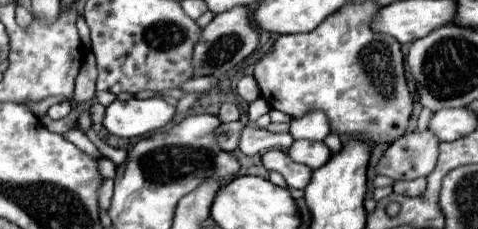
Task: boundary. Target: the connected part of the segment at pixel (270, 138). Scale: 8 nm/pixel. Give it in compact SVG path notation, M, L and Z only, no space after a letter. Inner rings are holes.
M244 127L242 129L242 139L240 139L240 151L246 155L254 155L258 151L266 151L272 147L290 147L294 143L290 133L270 133L264 129L254 129L254 127Z

